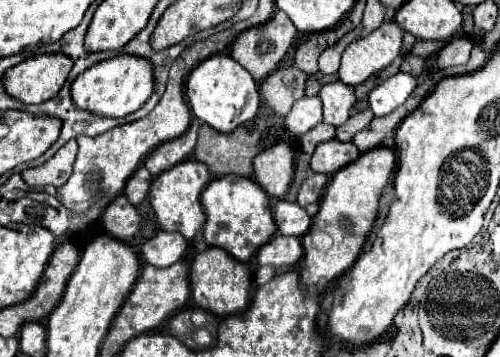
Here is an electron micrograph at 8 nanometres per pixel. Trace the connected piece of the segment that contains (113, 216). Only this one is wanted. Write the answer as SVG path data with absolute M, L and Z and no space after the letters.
M118 195L102 215L104 229L122 241L128 241L136 235L136 231L140 229L140 221L140 213L124 195Z

